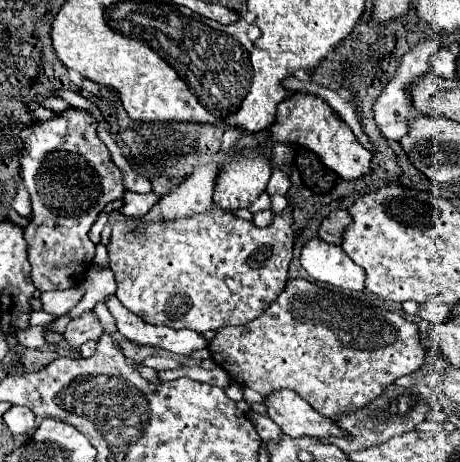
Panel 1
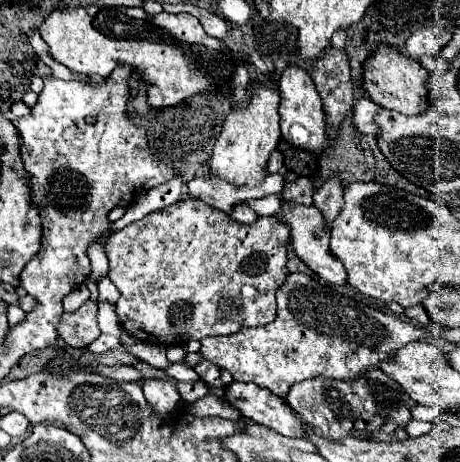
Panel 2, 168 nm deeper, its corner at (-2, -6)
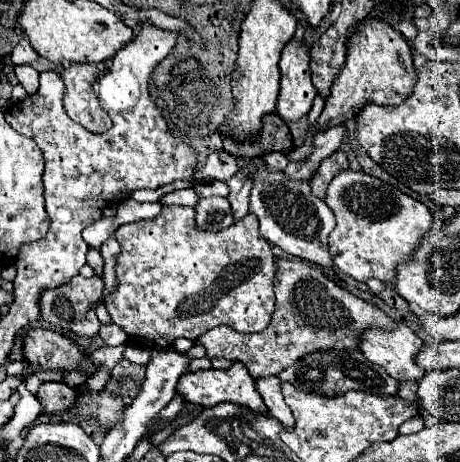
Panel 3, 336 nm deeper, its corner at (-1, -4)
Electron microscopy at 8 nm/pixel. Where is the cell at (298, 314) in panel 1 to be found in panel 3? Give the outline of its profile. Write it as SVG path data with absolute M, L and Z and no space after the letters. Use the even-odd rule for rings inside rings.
M276 260L276 266L276 310L268 328L254 334L242 334L226 326L212 328L198 340L210 360L226 358L230 362L242 362L252 378L268 378L278 376L290 364L318 350L358 350L366 330L394 330L398 324L378 306L334 284L318 268L310 268L300 260Z

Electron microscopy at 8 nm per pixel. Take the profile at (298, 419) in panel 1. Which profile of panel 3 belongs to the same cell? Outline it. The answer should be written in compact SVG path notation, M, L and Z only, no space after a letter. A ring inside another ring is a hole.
M232 364L230 370L206 370L206 372L186 372L180 376L180 382L178 382L178 388L176 388L184 398L186 402L192 402L192 404L198 404L198 406L216 406L220 402L232 402L232 404L240 404L244 408L250 408L252 412L258 412L258 414L268 414L268 408L262 400L262 396L258 396L258 390L256 390L256 382L254 378L246 372L246 368L242 368L242 364Z

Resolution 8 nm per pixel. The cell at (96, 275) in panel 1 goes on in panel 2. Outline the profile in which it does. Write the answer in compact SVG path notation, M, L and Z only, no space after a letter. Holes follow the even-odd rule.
M99 238L89 246L89 260L91 260L91 266L93 266L93 272L91 272L91 280L97 282L101 276L107 274L107 256L105 256L105 246L99 242Z

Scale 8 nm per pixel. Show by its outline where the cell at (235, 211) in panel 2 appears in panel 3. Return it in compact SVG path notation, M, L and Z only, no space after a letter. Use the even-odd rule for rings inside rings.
M202 198L200 204L196 204L196 224L202 230L222 230L234 224L234 212L228 202L228 198Z

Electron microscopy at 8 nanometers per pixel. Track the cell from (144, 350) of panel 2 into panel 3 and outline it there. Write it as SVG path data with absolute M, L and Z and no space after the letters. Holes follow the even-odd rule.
M110 324L110 326L102 326L100 328L100 338L108 344L108 346L120 346L120 344L128 344L128 336L126 332L122 332L122 328Z

